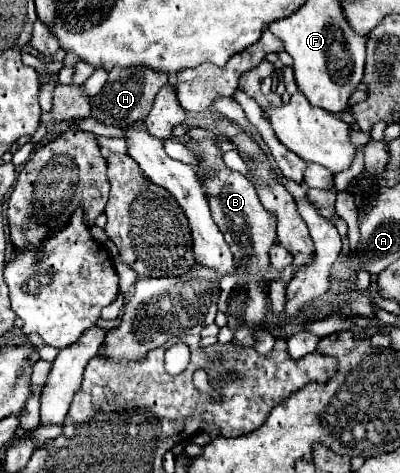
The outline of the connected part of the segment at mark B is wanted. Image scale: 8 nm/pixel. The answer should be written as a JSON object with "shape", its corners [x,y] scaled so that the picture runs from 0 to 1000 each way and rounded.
{"shape":[[[478,271],[468,275],[468,283],[478,288],[478,300],[468,304],[473,317],[493,321],[508,338],[498,347],[498,355],[508,359],[533,359],[528,372],[508,376],[508,393],[513,406],[523,410],[523,436],[528,436],[528,452],[538,474],[548,478],[548,486],[563,495],[563,507],[593,550],[593,575],[558,584],[548,596],[548,655],[558,664],[568,664],[573,689],[588,702],[588,736],[628,736],[638,732],[633,706],[643,698],[653,698],[653,689],[643,681],[658,681],[663,664],[668,664],[668,609],[653,605],[658,592],[648,588],[648,579],[658,579],[673,562],[673,524],[688,516],[688,482],[693,482],[693,461],[683,461],[683,452],[673,452],[658,436],[653,423],[643,419],[643,406],[633,397],[633,389],[603,372],[588,359],[573,359],[563,351],[563,342],[553,338],[553,317],[538,313],[533,304],[533,279],[508,275],[508,271]]]}

